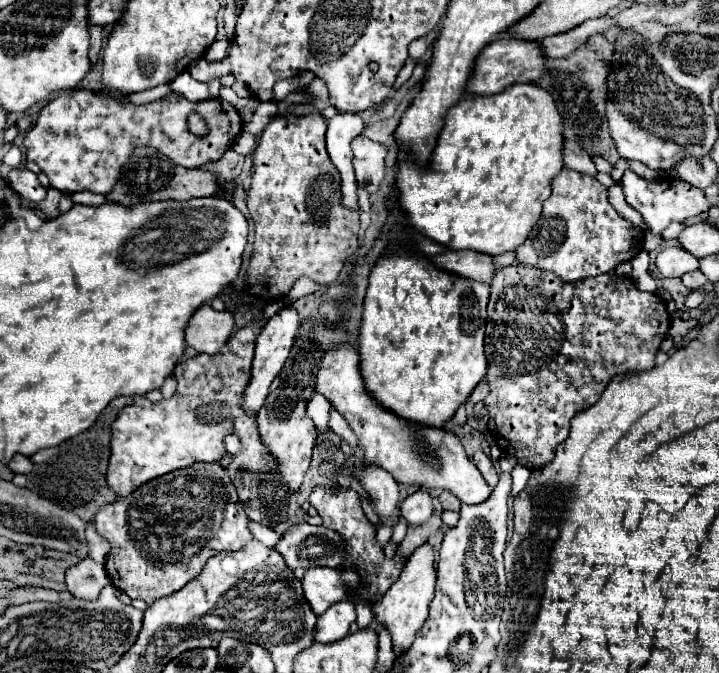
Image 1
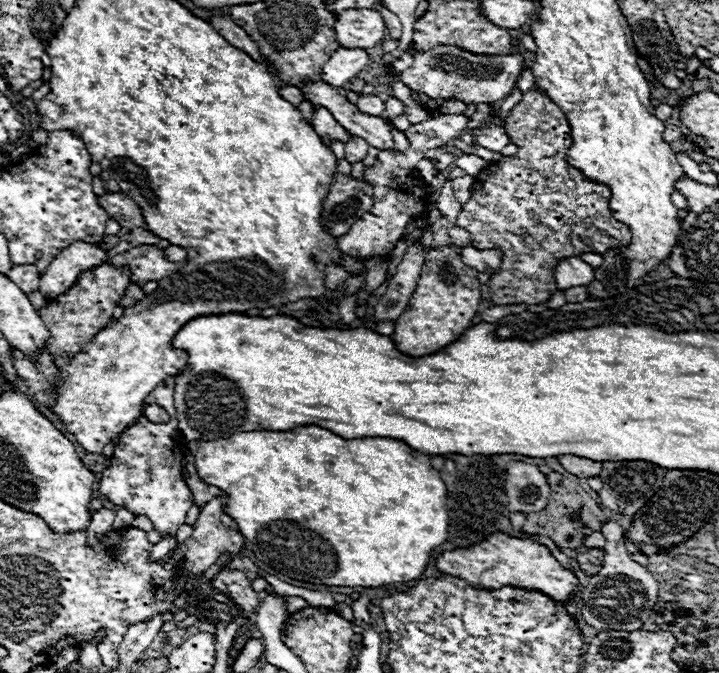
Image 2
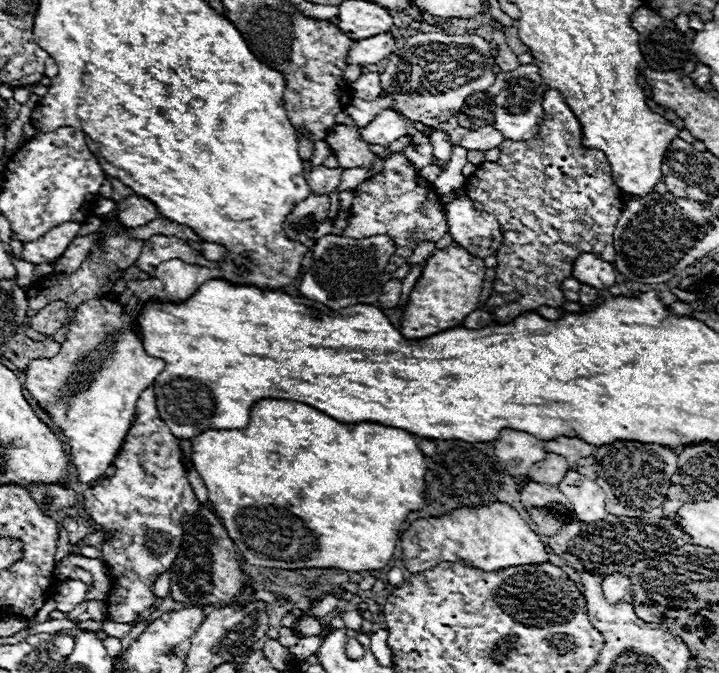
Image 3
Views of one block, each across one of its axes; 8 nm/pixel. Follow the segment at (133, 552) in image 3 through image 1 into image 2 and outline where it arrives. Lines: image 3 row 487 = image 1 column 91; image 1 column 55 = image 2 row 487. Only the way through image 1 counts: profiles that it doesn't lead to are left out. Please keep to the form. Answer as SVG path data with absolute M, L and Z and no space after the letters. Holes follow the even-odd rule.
M138 418L136 424L130 426L130 432L132 434L122 432L118 436L112 464L102 472L98 490L112 504L126 506L136 516L148 516L162 536L176 536L178 526L184 524L186 512L194 502L190 488L182 480L182 456L186 446L178 438L176 428L162 430L160 424L152 424L148 418ZM174 448L180 448L180 454L176 454Z

